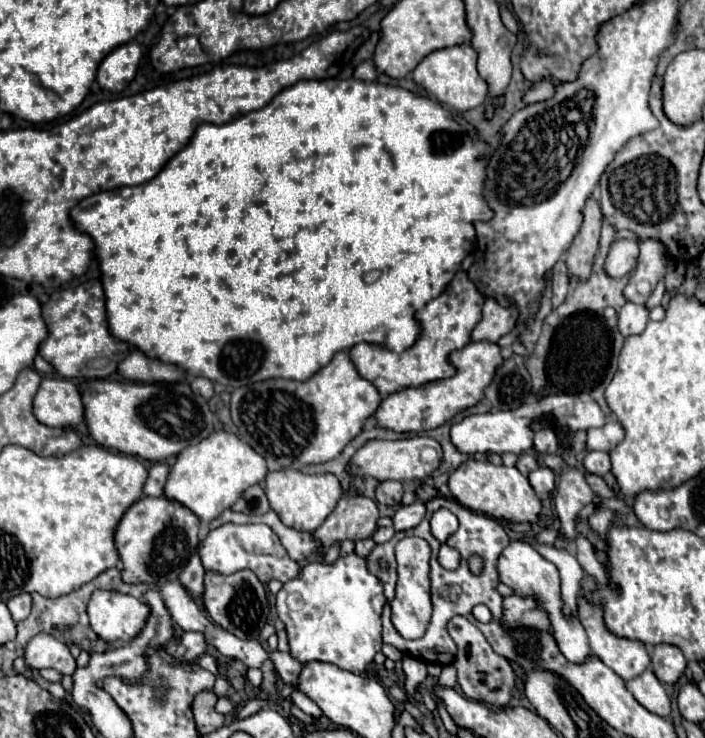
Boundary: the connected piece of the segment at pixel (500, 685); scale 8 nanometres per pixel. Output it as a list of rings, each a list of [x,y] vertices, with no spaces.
[[[460,615],[448,623],[448,633],[454,639],[454,643],[458,645],[458,653],[456,653],[456,659],[452,665],[458,671],[458,685],[462,689],[462,693],[468,699],[474,699],[474,701],[490,705],[490,707],[506,707],[508,701],[512,699],[512,689],[516,685],[516,671],[510,667],[508,659],[498,655],[490,647],[490,643],[482,635],[482,631],[478,627],[474,627],[468,619],[462,619]]]

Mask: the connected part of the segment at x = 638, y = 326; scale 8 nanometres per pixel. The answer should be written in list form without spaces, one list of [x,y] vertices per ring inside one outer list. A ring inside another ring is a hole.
[[[628,301],[618,313],[618,319],[620,319],[618,329],[620,329],[620,333],[624,337],[642,333],[646,329],[646,325],[648,325],[648,319],[650,319],[648,315],[650,315],[650,311],[646,309],[646,305],[636,305],[636,303]]]

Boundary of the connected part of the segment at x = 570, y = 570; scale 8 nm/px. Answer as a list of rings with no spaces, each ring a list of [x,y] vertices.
[[[528,539],[528,543],[532,543],[532,547],[536,547],[536,551],[548,559],[550,563],[554,563],[560,571],[560,581],[562,581],[562,613],[570,619],[576,617],[578,613],[578,605],[576,605],[576,597],[580,593],[580,581],[584,577],[584,569],[580,567],[576,555],[568,549],[556,549],[552,545],[538,545],[532,539]]]

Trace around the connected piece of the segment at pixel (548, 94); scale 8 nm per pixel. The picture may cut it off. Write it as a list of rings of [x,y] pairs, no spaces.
[[[544,79],[544,81],[534,83],[530,87],[530,91],[524,95],[524,101],[526,103],[540,103],[540,101],[546,101],[552,97],[554,97],[554,85],[552,85],[552,81]]]

